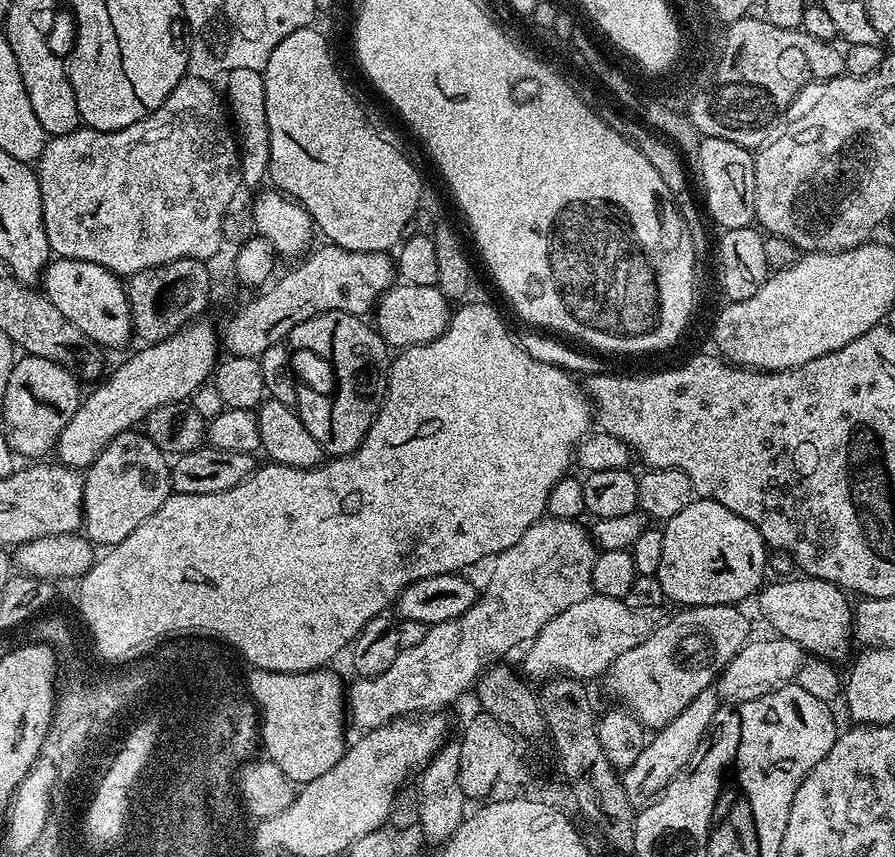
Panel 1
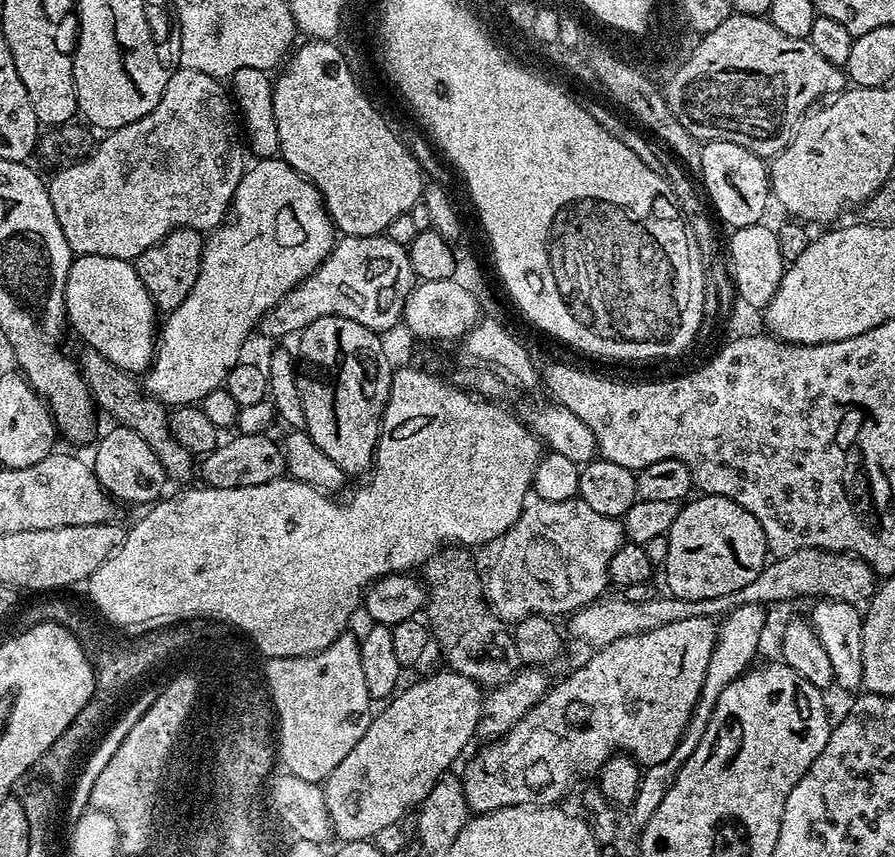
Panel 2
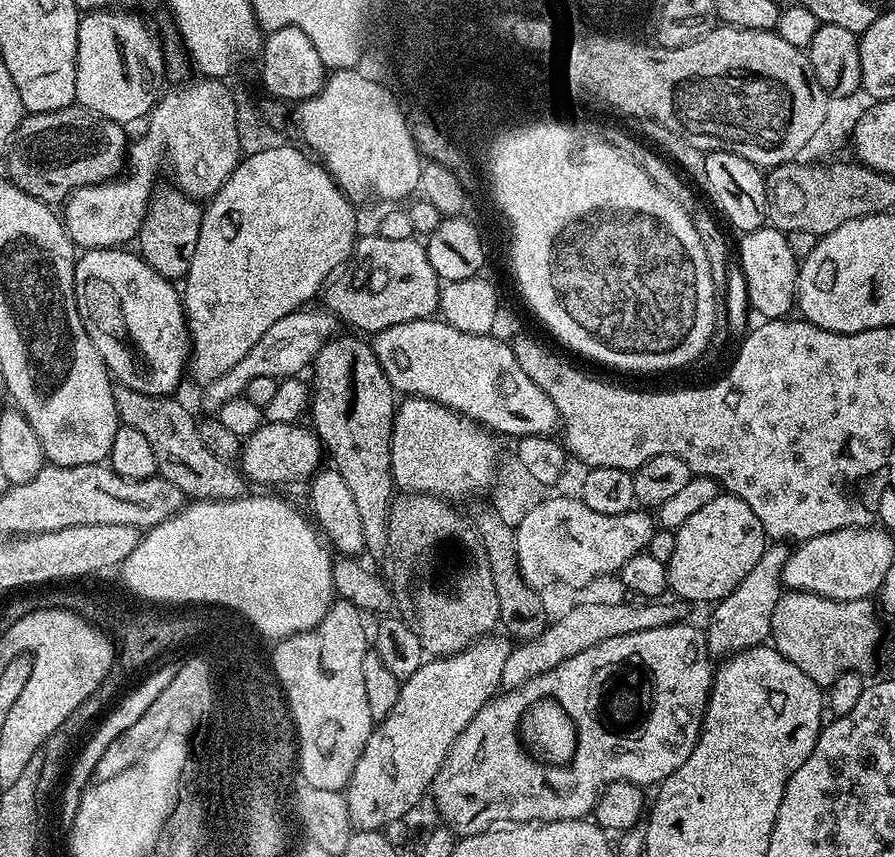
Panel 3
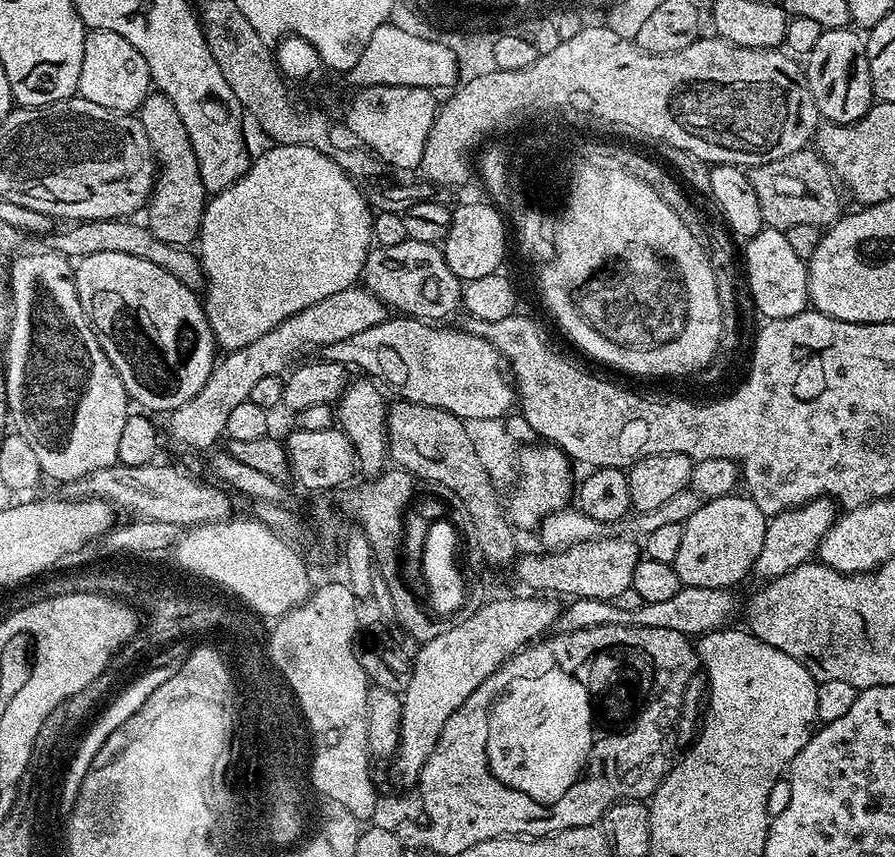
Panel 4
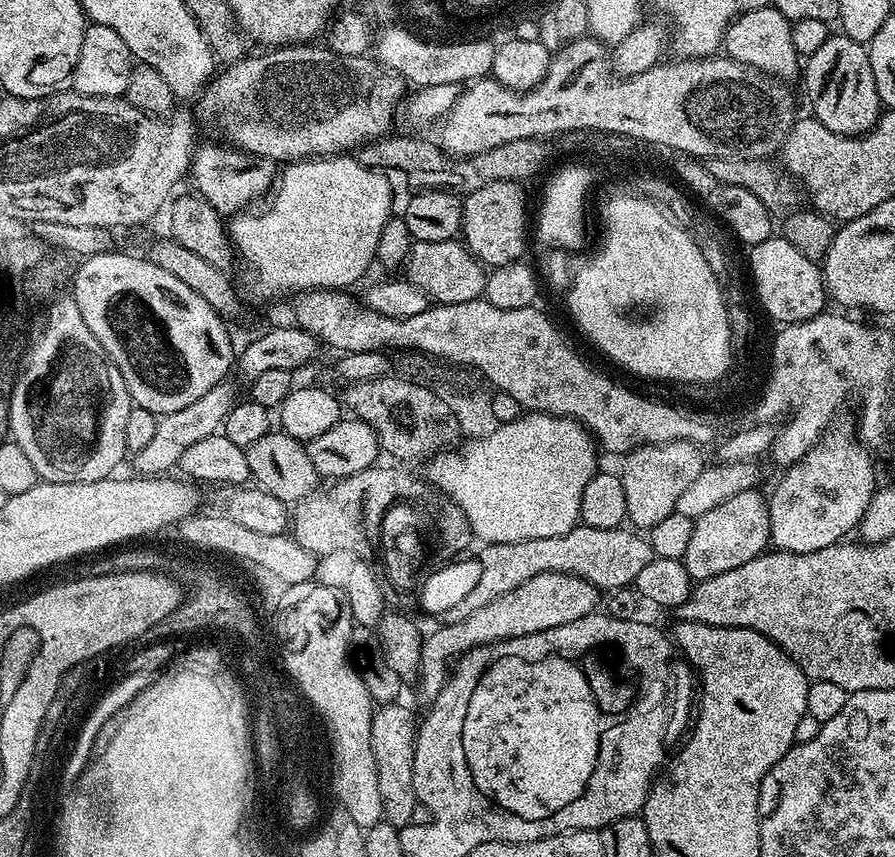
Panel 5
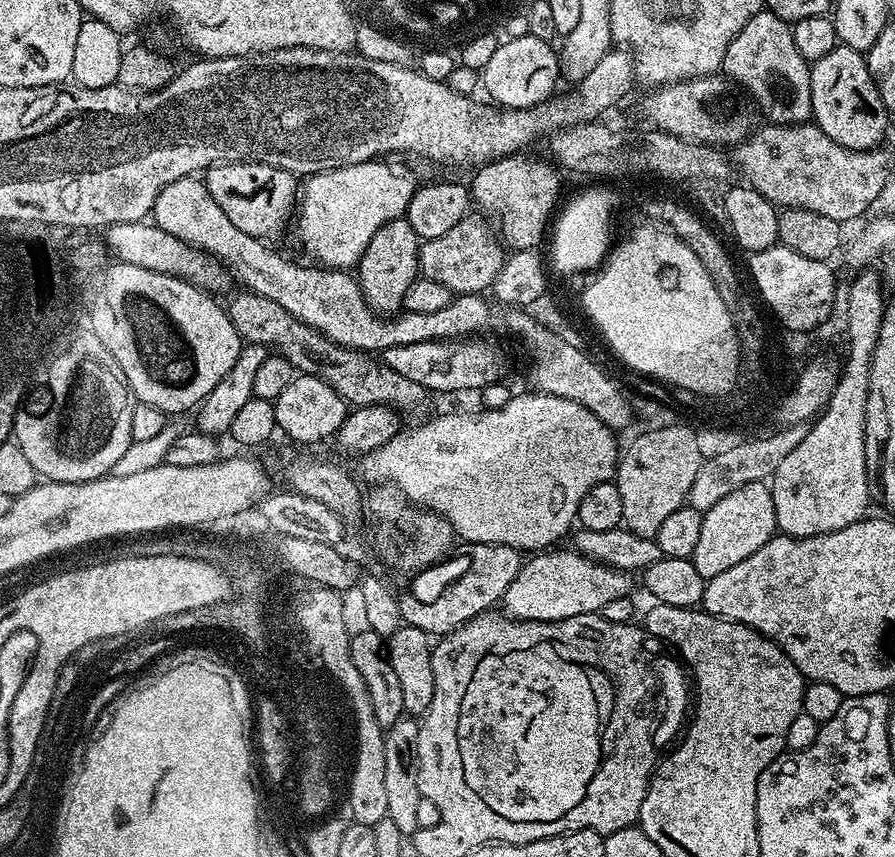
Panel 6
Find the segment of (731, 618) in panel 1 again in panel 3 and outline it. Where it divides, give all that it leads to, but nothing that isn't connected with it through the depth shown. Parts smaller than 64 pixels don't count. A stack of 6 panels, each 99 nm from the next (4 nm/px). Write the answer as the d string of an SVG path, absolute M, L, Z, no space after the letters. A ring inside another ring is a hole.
M677 622L667 624L666 626L658 626L658 630L638 630L638 634L622 634L622 638L606 638L606 642L598 642L598 646L590 646L588 650L582 650L578 654L574 654L572 658L566 658L566 662L562 662L558 666L554 666L554 670L546 670L546 674L538 674L533 680L528 680L522 686L510 688L501 691L486 702L486 706L482 706L482 710L478 710L478 714L474 714L474 718L470 722L470 726L466 726L466 730L462 730L462 734L458 734L458 738L454 742L454 746L450 746L450 754L446 754L446 758L442 762L442 766L438 770L438 774L434 778L430 789L430 800L436 803L436 808L440 811L440 816L445 825L456 833L457 837L473 836L479 832L489 831L493 826L508 826L513 824L534 824L537 822L554 822L555 820L582 820L585 819L595 809L596 799L600 793L604 791L607 784L614 782L630 782L631 784L639 784L641 786L659 785L661 780L666 779L670 774L674 774L674 770L678 770L682 766L682 762L686 762L686 758L690 758L690 754L694 750L696 741L700 739L700 729L704 722L704 709L708 707L708 697L712 690L712 682L714 679L714 664L708 655L708 642L703 631L700 632L694 625L689 622Z

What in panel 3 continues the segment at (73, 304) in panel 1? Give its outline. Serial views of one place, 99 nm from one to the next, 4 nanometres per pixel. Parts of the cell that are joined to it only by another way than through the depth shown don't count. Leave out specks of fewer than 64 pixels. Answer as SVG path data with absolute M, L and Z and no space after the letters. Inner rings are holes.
M123 247L118 248L93 248L85 251L76 262L76 305L80 311L82 322L86 326L86 334L90 334L90 342L98 350L98 354L104 360L109 373L123 387L130 390L138 390L142 394L151 396L172 396L175 388L179 386L180 379L186 376L186 369L190 364L190 337L188 334L188 319L184 317L184 302L177 285L173 281L167 280L162 274L158 274L150 265L141 258L135 251L124 252Z

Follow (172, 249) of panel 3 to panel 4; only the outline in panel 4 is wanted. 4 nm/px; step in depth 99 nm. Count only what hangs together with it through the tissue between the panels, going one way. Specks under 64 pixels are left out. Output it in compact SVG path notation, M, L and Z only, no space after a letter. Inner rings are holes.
M159 90L149 91L148 96L140 104L138 119L146 130L146 138L150 138L152 155L158 165L156 182L152 185L152 195L148 198L146 213L146 227L155 234L159 240L167 244L188 246L199 237L200 223L204 217L204 206L210 199L210 193L204 189L204 183L198 170L198 158L192 149L190 134L186 134L186 126L182 126L182 118L178 118L178 110L174 110L174 102L166 98Z

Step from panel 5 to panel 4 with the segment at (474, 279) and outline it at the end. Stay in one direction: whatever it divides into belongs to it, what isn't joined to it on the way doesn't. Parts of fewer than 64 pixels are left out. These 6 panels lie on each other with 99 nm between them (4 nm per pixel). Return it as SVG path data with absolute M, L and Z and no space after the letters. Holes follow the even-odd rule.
M406 239L394 246L373 247L362 273L363 287L373 292L389 309L425 322L444 322L462 304L462 281L450 270L437 245Z

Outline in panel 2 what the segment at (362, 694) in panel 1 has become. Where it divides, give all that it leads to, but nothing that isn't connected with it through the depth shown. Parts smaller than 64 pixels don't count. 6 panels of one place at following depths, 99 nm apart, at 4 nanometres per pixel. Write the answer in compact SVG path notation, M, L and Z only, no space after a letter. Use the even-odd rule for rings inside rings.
M579 498L575 500L567 500L566 502L546 502L545 500L533 499L531 503L521 512L518 522L514 522L514 526L502 537L502 543L499 545L500 553L496 556L496 561L492 564L492 569L486 572L486 600L490 605L491 611L499 616L505 622L515 622L525 620L527 616L546 616L549 618L560 618L563 612L572 614L577 609L582 609L589 604L593 604L605 595L604 592L610 588L608 579L608 571L610 570L610 560L614 558L614 554L618 554L620 547L626 543L623 523L617 517L607 516L606 514L598 514L590 506L586 506L586 502Z

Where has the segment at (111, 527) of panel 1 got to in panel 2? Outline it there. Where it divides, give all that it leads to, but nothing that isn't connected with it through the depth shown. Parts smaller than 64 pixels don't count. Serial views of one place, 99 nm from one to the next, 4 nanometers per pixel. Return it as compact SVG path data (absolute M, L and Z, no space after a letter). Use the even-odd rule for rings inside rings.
M112 426L102 436L95 441L96 457L91 457L90 463L104 491L116 502L125 500L128 504L144 504L143 506L157 503L165 495L164 484L169 483L166 470L162 470L162 462L158 462L158 454L154 454L154 450L146 446L146 441L129 428Z

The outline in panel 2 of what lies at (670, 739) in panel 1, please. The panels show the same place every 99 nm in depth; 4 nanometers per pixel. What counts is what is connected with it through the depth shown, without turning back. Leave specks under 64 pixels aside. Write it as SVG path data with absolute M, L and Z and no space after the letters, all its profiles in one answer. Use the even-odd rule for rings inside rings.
M762 603L744 604L738 606L737 609L725 615L719 621L716 630L714 654L710 656L710 666L706 666L704 685L698 694L698 702L694 706L688 728L684 731L684 737L681 738L680 745L676 747L669 760L661 764L651 765L643 773L638 786L638 794L634 794L634 802L630 805L630 815L636 825L643 826L650 822L650 818L654 818L654 810L658 810L658 805L662 803L662 798L666 798L666 790L670 790L673 780L676 779L676 771L683 766L686 758L690 758L690 754L698 746L698 742L714 714L716 703L722 694L722 690L726 690L726 686L730 686L730 682L734 682L753 667L754 662L752 662L752 659L755 658L756 651L760 648L760 639L763 638L764 627L768 624L768 616L764 611L766 611L766 608Z

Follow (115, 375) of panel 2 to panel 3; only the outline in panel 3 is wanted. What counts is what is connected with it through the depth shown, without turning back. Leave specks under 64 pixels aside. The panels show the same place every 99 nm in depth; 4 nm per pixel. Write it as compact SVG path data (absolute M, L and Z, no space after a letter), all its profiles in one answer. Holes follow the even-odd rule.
M123 386L113 387L114 402L123 427L133 428L149 440L154 449L160 479L178 486L185 497L198 500L236 500L250 492L249 481L229 461L206 450L197 417L192 417L172 396L151 396Z

